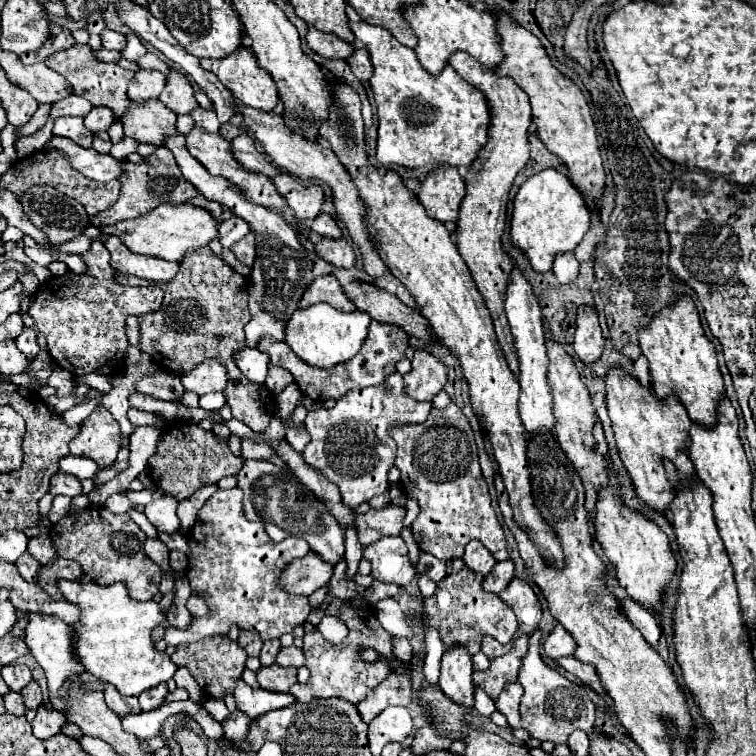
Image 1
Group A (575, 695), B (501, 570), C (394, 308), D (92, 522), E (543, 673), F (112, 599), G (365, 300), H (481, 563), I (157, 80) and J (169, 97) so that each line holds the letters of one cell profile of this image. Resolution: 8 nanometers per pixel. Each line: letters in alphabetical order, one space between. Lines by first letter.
A E
B
C G
D
F
H
I
J

